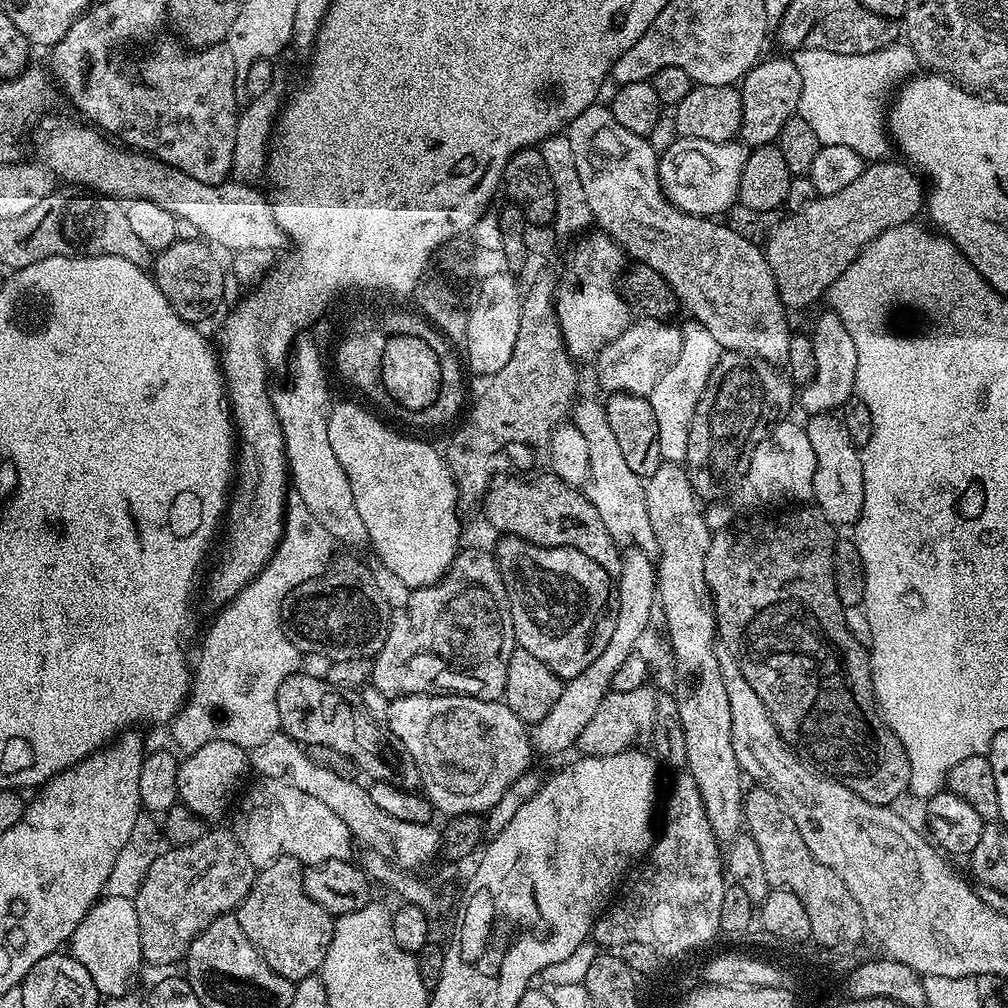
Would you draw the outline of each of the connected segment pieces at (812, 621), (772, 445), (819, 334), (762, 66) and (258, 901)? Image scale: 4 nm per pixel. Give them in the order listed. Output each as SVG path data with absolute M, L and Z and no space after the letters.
M800 506L797 512L784 512L773 520L764 520L761 524L752 524L749 528L729 526L723 530L712 532L712 541L706 550L706 582L708 592L712 596L712 609L716 612L716 635L719 643L724 643L723 651L732 657L732 661L742 670L742 678L750 682L750 687L766 706L774 726L780 731L780 737L788 747L803 758L813 768L824 773L831 780L842 782L858 798L866 798L866 802L895 805L896 799L910 788L910 762L906 758L906 750L902 742L888 728L876 707L876 695L872 689L872 658L869 649L858 640L844 621L844 609L834 586L834 546L838 539L837 525L829 522L815 506Z
M792 418L773 423L768 436L758 442L750 458L750 466L738 485L740 500L744 504L784 504L787 500L808 502L813 499L814 449L810 446L807 427L795 424Z
M831 310L816 320L816 329L810 332L814 346L815 361L818 368L813 380L798 392L798 408L808 416L817 416L823 412L829 414L843 409L847 400L853 399L856 391L856 367L858 366L858 350L854 350L854 338L850 338L850 330L842 326L842 318Z
M761 59L744 75L739 85L742 98L742 126L739 139L752 148L761 148L763 144L779 141L782 126L791 116L797 115L802 94L802 74L795 59Z
M283 856L256 873L256 881L246 894L244 901L240 903L234 915L236 921L242 926L242 934L250 938L250 942L262 954L266 966L274 970L274 974L282 974L282 978L299 982L307 976L319 973L322 962L326 958L326 950L330 950L330 940L334 938L334 926L336 925L332 913L326 911L304 889L305 865L293 856Z

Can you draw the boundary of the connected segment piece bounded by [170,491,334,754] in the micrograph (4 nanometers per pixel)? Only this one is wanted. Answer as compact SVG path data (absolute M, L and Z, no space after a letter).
M293 491L290 496L290 507L286 512L286 531L284 539L272 561L260 571L260 575L223 609L224 612L216 620L216 625L204 636L204 645L200 648L200 661L195 661L194 671L190 676L188 699L170 722L172 736L176 739L175 747L181 753L196 752L210 742L230 742L240 748L251 750L260 743L281 731L278 718L278 686L286 682L302 664L302 654L286 638L284 624L280 621L280 611L285 600L292 595L294 589L311 580L323 576L333 563L332 547L334 541L328 528L310 514L306 502L302 502L302 494Z

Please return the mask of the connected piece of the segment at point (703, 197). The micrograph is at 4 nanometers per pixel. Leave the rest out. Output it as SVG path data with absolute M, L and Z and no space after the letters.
M680 136L668 149L659 153L660 182L670 203L690 215L716 218L727 213L728 209L737 203L740 194L740 179L742 168L746 166L749 149L740 142L719 144L706 142L702 138Z

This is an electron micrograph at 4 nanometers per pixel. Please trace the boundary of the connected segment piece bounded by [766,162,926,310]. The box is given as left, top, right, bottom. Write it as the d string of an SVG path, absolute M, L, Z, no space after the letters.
M869 163L864 172L858 174L854 182L850 182L850 186L838 190L838 194L817 196L801 212L785 215L781 223L769 233L766 239L766 255L777 282L778 294L786 309L810 307L819 296L821 299L827 293L832 283L860 257L860 251L871 240L878 238L878 234L894 226L913 223L917 219L916 215L925 211L926 188L921 177L914 174L907 163L888 163Z

